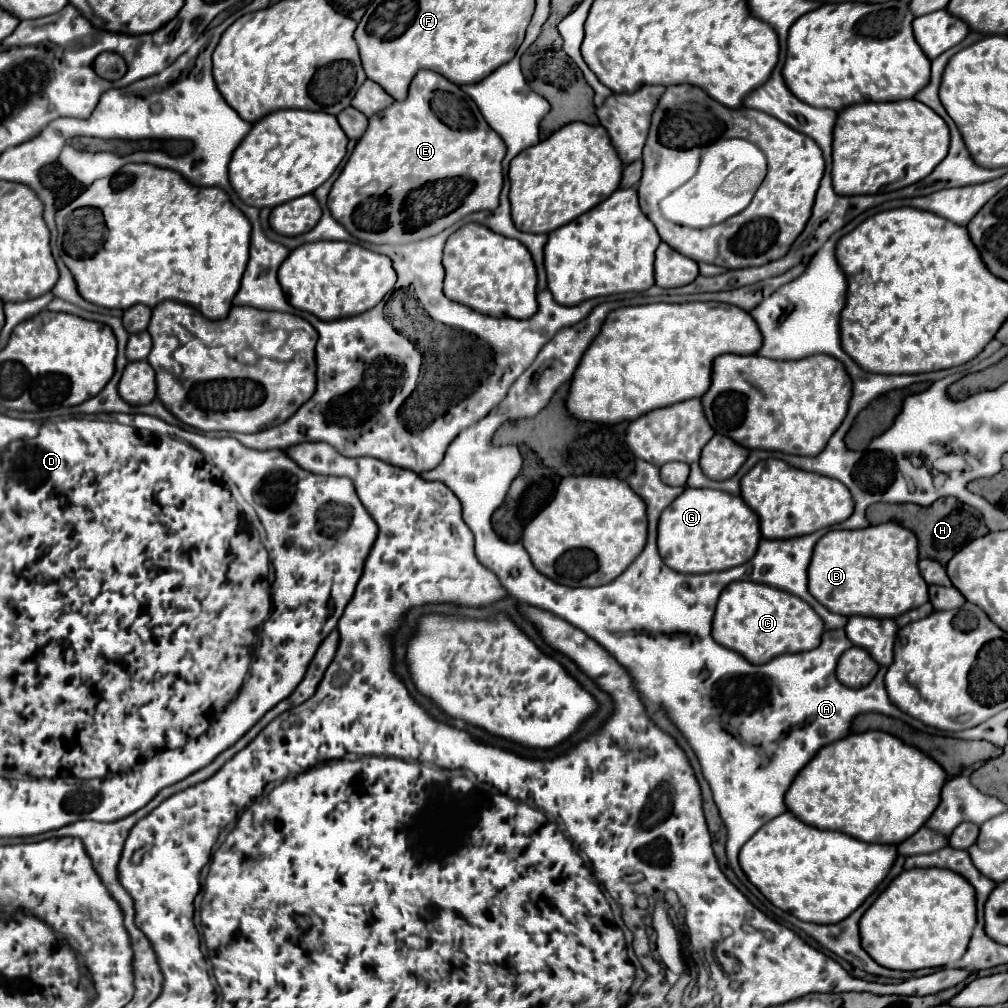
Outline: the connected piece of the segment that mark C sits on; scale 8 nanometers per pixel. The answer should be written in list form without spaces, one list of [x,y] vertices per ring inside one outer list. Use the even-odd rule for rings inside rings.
[[[734,581],[722,591],[718,599],[712,637],[722,647],[742,655],[748,663],[760,665],[782,653],[816,649],[820,645],[822,629],[822,619],[806,601],[800,601],[800,597],[762,583]]]

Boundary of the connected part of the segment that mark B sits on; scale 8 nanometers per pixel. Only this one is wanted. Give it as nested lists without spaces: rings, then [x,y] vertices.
[[[898,523],[866,529],[828,531],[814,547],[808,589],[828,611],[850,617],[898,617],[928,601],[928,585],[918,569],[916,535]]]

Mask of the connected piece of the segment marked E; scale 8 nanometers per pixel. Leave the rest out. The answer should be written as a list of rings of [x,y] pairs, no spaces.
[[[418,71],[410,83],[408,97],[392,103],[384,113],[370,119],[368,131],[358,141],[354,153],[344,165],[340,177],[330,191],[330,213],[360,241],[366,243],[404,243],[404,233],[418,231],[436,219],[452,215],[452,223],[476,211],[492,211],[498,205],[502,189],[502,159],[506,145],[486,121],[478,121],[472,129],[452,129],[444,125],[430,109],[430,93],[436,89],[460,89],[434,71]]]

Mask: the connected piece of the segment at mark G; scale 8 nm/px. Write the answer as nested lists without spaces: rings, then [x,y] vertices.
[[[686,489],[664,509],[658,523],[658,553],[676,573],[732,569],[754,557],[760,543],[756,513],[736,495],[716,489]]]

